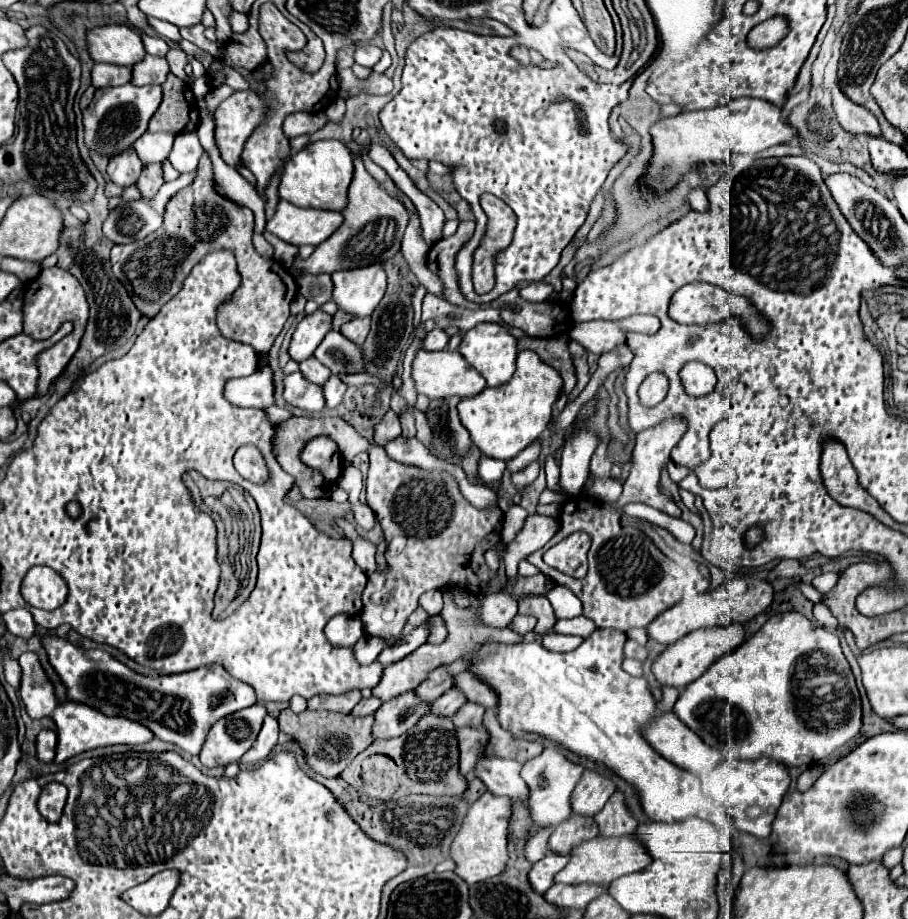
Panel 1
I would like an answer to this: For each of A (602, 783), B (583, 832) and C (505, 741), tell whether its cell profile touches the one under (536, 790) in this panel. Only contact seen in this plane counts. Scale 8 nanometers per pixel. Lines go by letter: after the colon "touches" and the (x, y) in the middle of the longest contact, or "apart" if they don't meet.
A: touches (572, 791)
B: touches (562, 823)
C: touches (534, 757)

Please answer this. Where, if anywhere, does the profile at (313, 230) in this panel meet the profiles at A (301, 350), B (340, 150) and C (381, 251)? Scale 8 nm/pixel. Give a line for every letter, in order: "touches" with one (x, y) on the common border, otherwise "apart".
A: apart
B: touches (309, 207)
C: touches (334, 231)

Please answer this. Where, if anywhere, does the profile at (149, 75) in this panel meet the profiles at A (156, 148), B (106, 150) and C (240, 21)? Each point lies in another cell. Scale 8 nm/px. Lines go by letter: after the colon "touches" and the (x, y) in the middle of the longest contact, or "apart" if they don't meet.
A: apart
B: touches (145, 84)
C: apart

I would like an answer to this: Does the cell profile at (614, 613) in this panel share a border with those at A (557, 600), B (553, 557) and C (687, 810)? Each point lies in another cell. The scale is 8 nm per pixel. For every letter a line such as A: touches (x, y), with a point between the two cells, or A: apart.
A: touches (572, 592)
B: touches (559, 542)
C: touches (614, 628)

